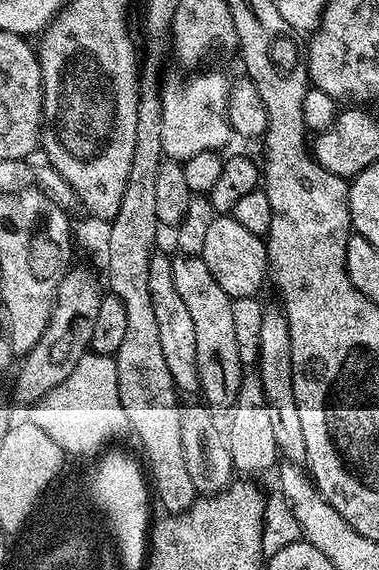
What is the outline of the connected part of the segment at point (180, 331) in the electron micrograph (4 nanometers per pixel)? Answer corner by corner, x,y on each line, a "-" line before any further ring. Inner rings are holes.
152,255
149,266
149,295
153,298
153,311
157,317
157,327
161,337
161,351
165,354
165,362
169,366
169,374
173,378
176,389
180,393
199,392
197,376
197,337
193,330
193,321
186,308
181,294
177,294
173,282
171,256

